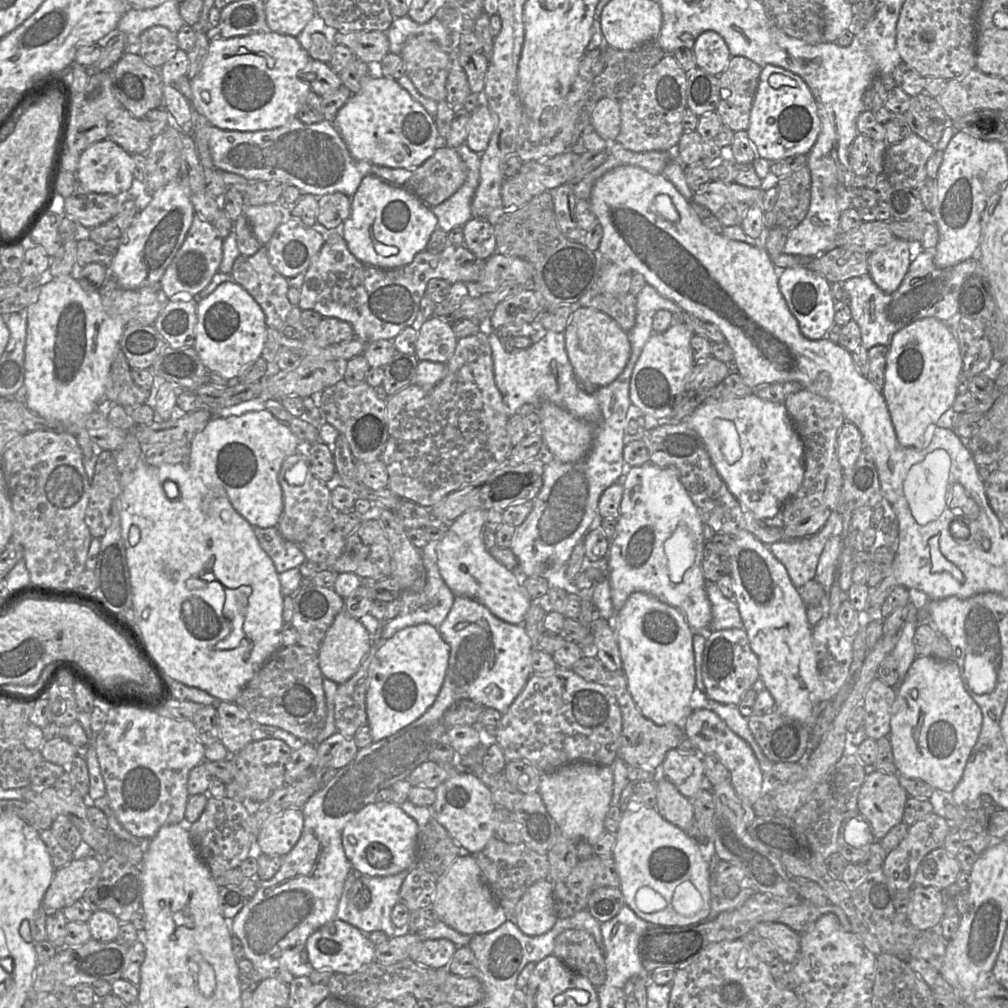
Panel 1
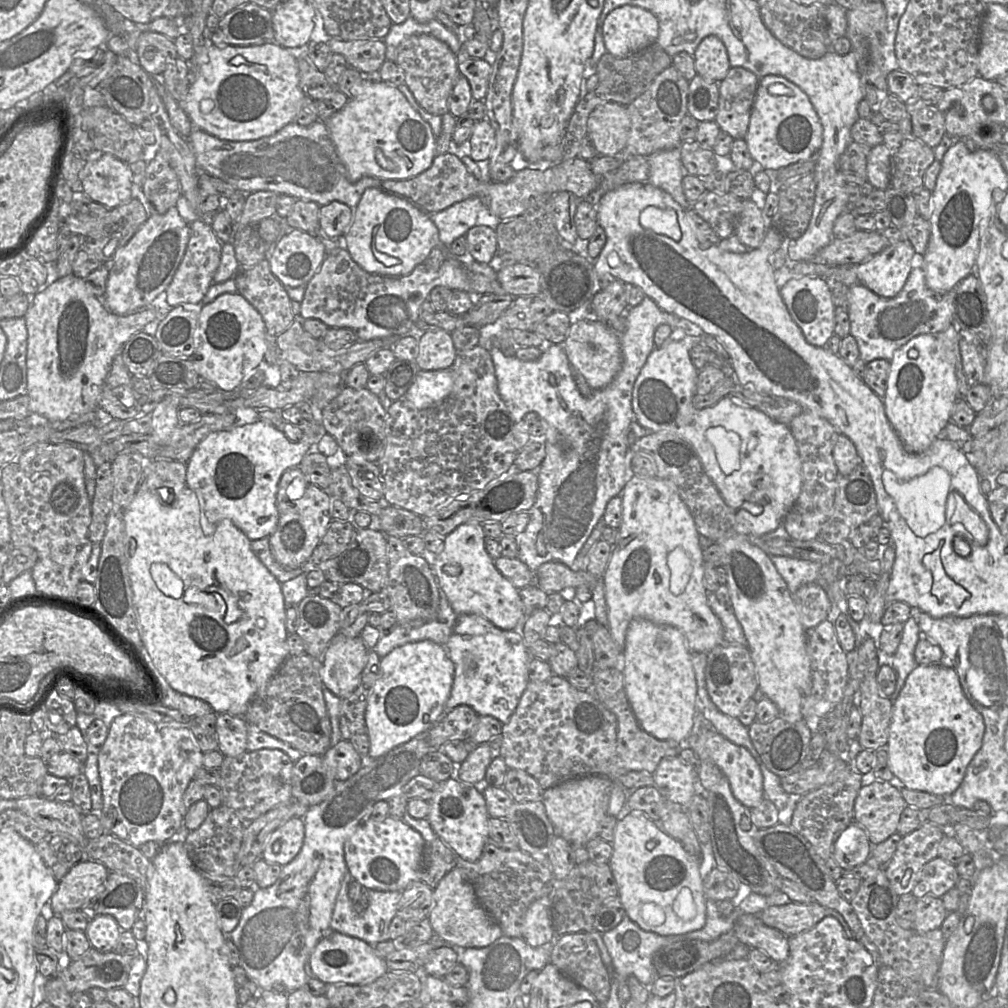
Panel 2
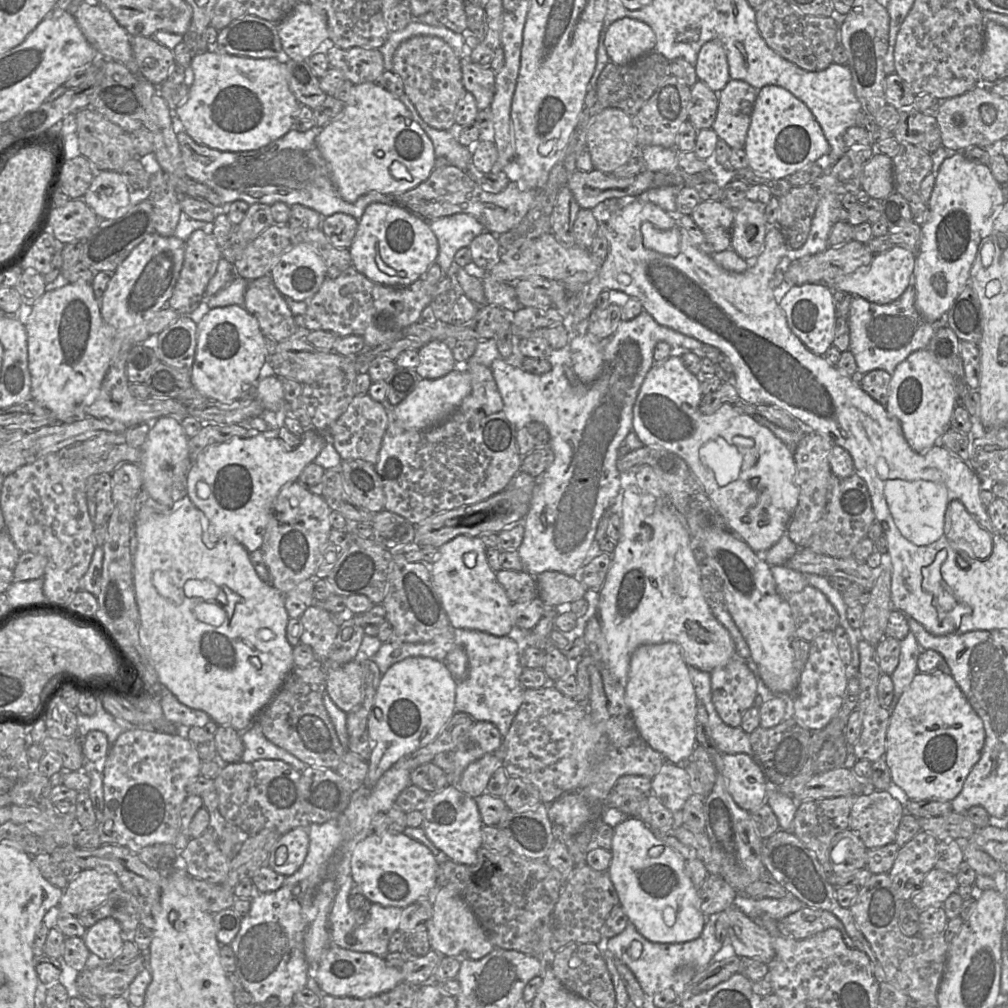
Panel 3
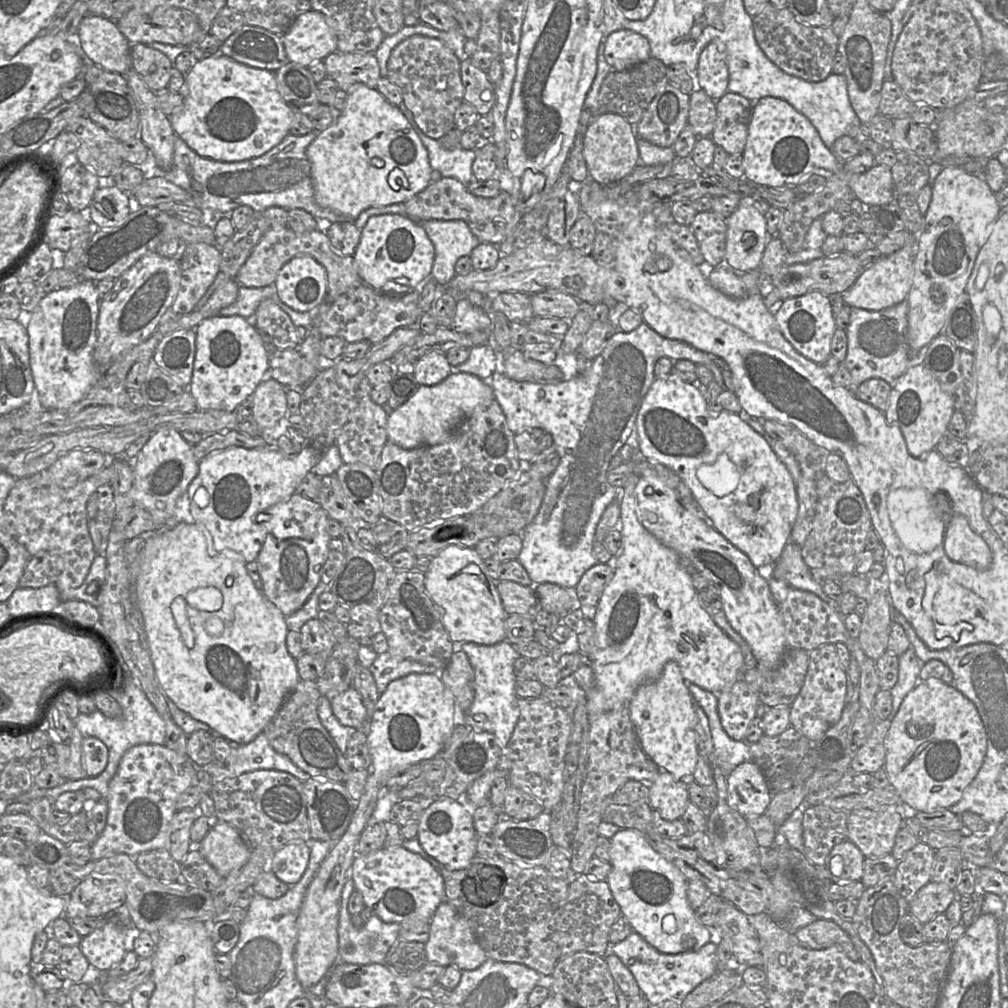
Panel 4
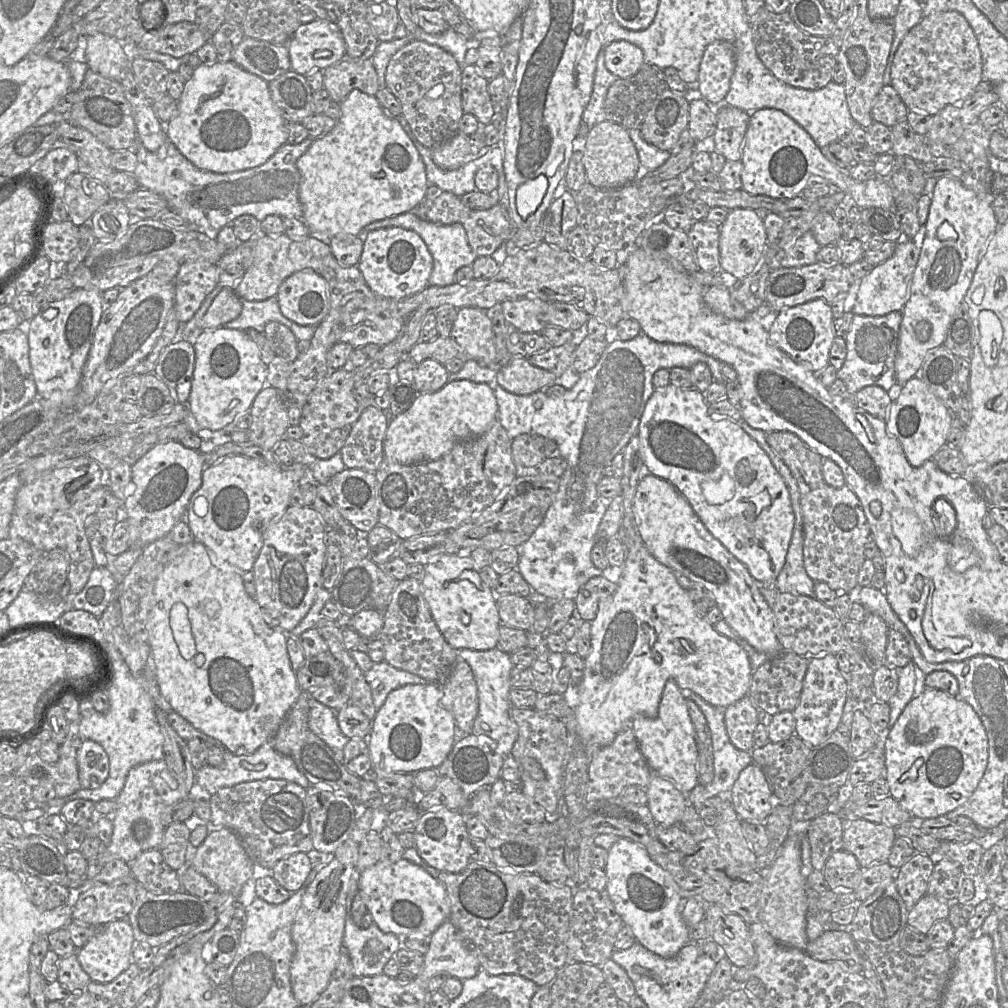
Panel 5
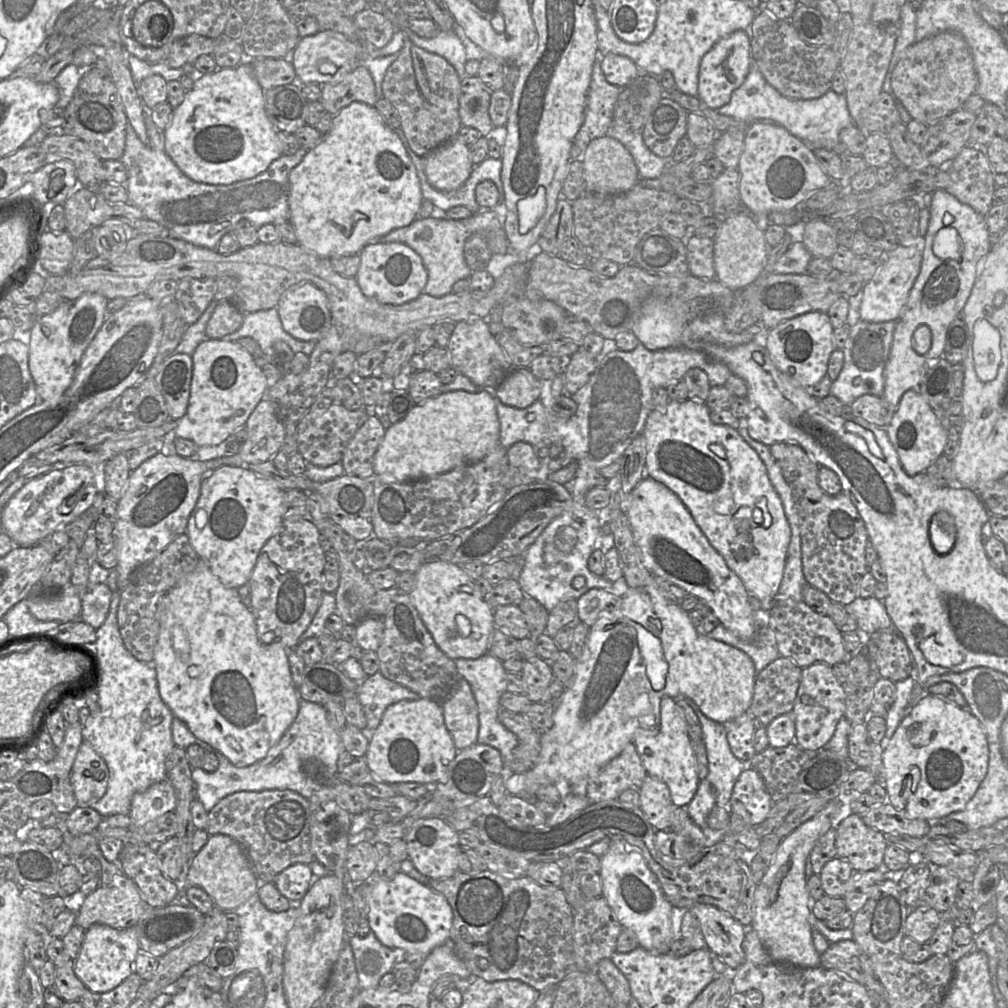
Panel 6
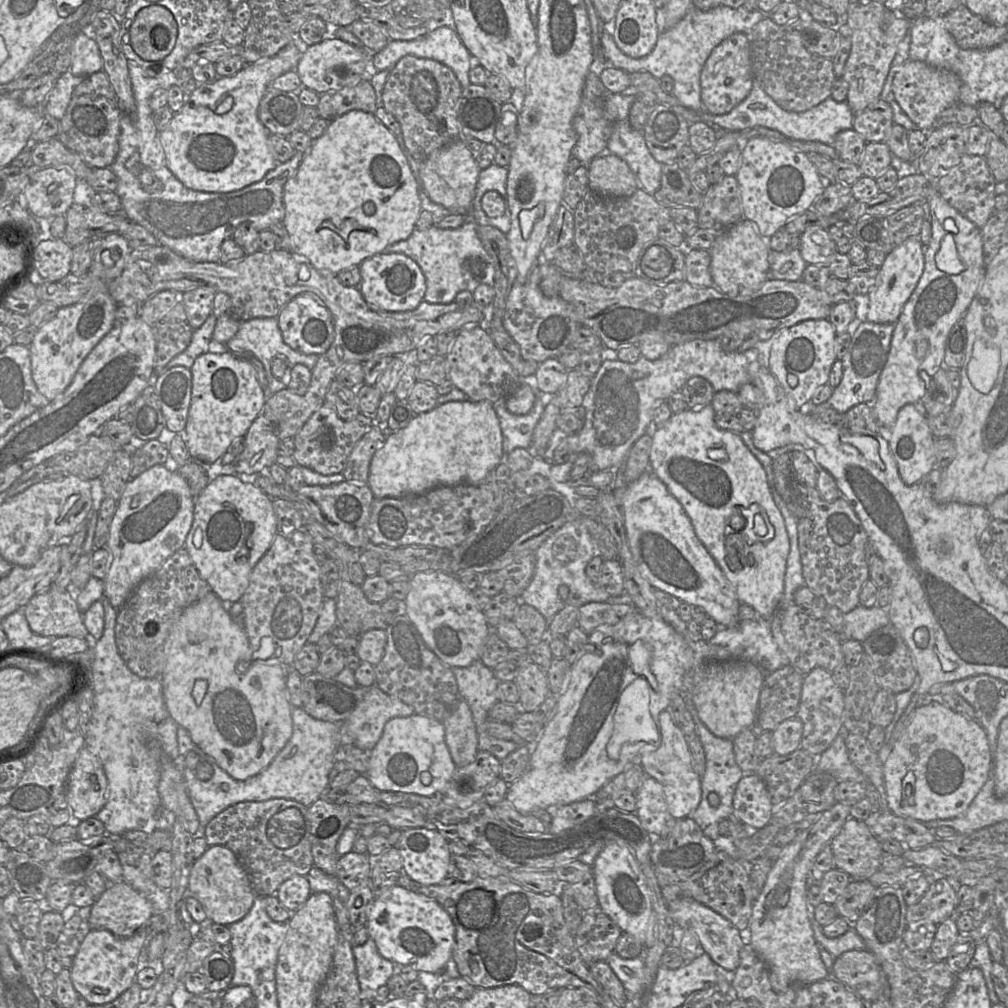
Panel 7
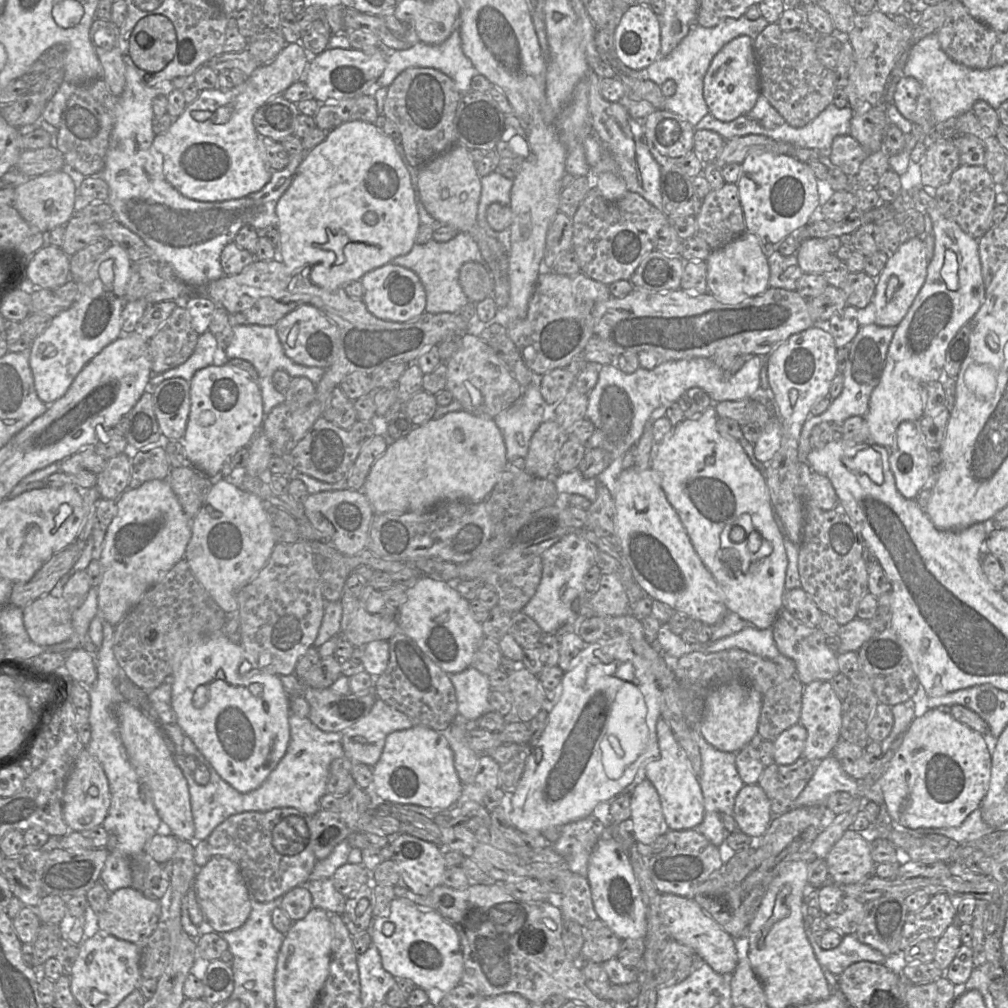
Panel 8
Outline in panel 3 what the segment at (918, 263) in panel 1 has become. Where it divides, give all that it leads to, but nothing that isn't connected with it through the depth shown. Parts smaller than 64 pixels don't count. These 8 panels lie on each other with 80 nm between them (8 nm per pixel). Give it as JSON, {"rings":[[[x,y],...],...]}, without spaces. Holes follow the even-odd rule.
{"rings":[[[911,283],[897,300],[889,304],[881,305],[859,296],[852,297],[849,350],[856,360],[857,371],[864,375],[882,369],[892,375],[896,366],[911,353],[928,348],[938,329],[947,325],[947,316],[934,323],[926,321],[916,308],[915,296],[915,288]]]}

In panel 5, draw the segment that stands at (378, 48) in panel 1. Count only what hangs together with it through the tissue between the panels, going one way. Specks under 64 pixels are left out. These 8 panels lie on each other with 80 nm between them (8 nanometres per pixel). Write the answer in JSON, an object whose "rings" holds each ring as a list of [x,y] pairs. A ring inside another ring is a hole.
{"rings":[[[345,56],[325,68],[323,75],[323,87],[337,103],[341,103],[354,89],[370,96],[376,96],[379,89],[377,72],[369,58],[354,59]]]}

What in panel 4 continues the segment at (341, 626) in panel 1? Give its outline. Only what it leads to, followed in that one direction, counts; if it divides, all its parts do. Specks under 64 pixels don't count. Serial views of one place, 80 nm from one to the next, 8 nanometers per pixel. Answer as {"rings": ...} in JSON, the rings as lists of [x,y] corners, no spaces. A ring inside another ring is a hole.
{"rings":[[[348,688],[332,697],[330,703],[334,715],[341,724],[368,733],[369,721],[365,719],[366,708],[356,689]]]}

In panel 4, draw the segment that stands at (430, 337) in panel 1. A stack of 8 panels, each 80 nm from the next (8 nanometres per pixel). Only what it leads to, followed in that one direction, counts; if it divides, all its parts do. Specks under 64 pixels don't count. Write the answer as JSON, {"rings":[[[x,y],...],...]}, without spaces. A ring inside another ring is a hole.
{"rings":[[[430,351],[417,359],[413,374],[419,385],[433,386],[442,382],[451,368],[446,353]]]}

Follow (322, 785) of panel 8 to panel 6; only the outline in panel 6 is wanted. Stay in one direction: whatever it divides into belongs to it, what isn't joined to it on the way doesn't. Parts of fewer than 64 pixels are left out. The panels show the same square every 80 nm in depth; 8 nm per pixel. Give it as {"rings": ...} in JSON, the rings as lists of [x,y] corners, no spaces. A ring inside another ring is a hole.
{"rings":[[[301,701],[297,717],[280,741],[258,762],[246,766],[233,765],[221,752],[215,749],[219,760],[216,771],[208,773],[201,767],[192,768],[191,776],[195,786],[196,799],[209,813],[224,797],[240,791],[292,790],[306,799],[314,796],[322,787],[302,771],[303,762],[316,759],[324,764],[328,771],[337,773],[337,762],[345,751],[341,738],[342,729],[335,729],[328,720],[326,709],[310,701]]]}

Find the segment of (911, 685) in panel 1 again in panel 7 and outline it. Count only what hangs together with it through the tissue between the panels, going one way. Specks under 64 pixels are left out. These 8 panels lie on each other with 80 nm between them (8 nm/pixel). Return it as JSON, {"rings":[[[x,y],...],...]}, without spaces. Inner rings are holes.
{"rings":[[[932,700],[915,709],[910,724],[883,763],[883,774],[888,809],[894,815],[924,823],[960,817],[965,814],[993,774],[992,753],[987,734],[977,720],[969,719],[948,706]]]}

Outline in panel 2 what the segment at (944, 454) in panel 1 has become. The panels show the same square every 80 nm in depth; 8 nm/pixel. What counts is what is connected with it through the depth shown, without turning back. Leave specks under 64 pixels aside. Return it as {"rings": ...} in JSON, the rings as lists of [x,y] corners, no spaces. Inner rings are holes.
{"rings":[[[935,466],[919,477],[900,482],[895,474],[885,470],[882,481],[885,491],[894,500],[901,517],[918,537],[926,537],[938,531],[945,523],[946,502],[950,487],[950,475],[942,467]]]}

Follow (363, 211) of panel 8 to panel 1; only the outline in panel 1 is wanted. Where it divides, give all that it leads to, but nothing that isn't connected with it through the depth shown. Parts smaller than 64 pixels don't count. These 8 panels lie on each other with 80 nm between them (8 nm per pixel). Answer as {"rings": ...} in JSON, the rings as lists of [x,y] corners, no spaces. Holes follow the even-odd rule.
{"rings":[[[366,76],[358,92],[338,111],[332,123],[358,161],[390,168],[414,169],[430,158],[437,148],[437,126],[425,108],[398,81]]]}

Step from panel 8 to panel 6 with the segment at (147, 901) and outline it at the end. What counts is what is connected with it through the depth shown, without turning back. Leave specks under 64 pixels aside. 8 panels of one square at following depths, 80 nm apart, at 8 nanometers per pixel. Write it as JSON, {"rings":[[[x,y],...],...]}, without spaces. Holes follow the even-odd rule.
{"rings":[[[135,883],[123,887],[99,885],[84,897],[75,923],[85,931],[96,924],[124,929],[135,926],[146,904]]]}

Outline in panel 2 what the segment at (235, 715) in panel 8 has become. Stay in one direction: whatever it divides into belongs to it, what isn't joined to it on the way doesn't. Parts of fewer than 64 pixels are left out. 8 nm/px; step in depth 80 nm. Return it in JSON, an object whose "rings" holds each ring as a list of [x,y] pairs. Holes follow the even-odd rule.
{"rings":[[[187,485],[173,502],[163,502],[149,490],[138,489],[125,514],[125,527],[129,538],[129,577],[134,596],[137,628],[153,665],[174,690],[204,700],[217,714],[244,716],[250,701],[265,687],[290,655],[285,625],[286,608],[280,583],[257,558],[248,537],[231,520],[220,521],[211,535],[204,533],[199,500]]]}

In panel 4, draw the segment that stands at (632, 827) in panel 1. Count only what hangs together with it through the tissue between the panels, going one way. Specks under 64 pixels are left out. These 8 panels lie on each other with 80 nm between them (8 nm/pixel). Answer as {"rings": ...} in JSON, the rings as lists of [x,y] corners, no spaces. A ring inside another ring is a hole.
{"rings":[[[619,829],[611,839],[611,871],[607,877],[612,895],[633,930],[664,954],[697,951],[715,937],[698,919],[687,898],[687,880],[671,862],[657,853],[635,829]]]}

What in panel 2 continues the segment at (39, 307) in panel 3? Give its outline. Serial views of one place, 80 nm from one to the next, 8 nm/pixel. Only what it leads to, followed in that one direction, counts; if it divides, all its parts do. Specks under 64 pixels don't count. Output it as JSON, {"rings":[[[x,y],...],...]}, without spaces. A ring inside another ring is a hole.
{"rings":[[[62,276],[54,283],[46,286],[30,298],[28,309],[25,313],[25,324],[27,328],[27,396],[29,397],[29,408],[32,413],[40,415],[50,421],[75,420],[86,413],[97,408],[106,378],[109,374],[112,362],[116,355],[123,349],[128,339],[135,333],[142,331],[144,327],[157,319],[156,309],[144,308],[129,315],[117,315],[112,313],[98,297],[91,294],[83,279],[72,276]]]}

